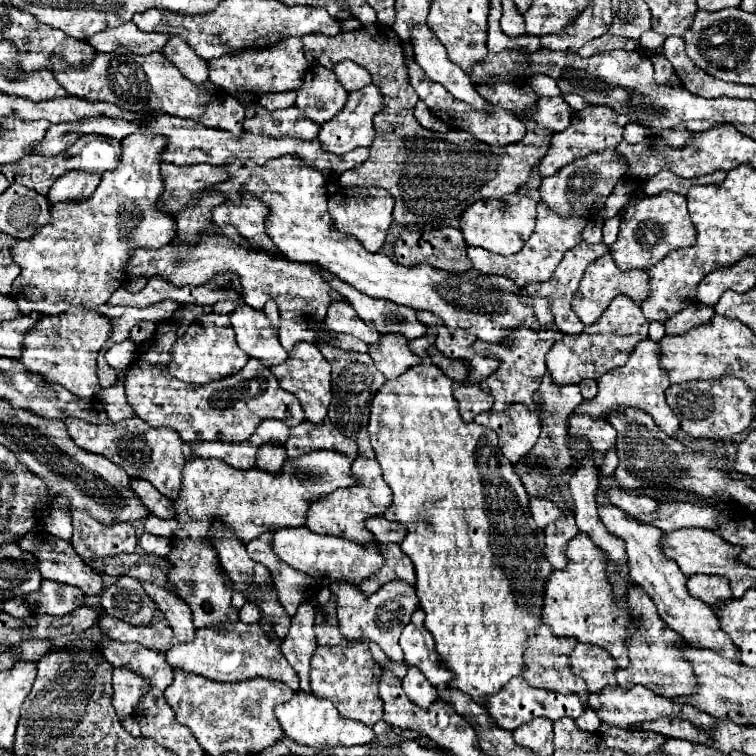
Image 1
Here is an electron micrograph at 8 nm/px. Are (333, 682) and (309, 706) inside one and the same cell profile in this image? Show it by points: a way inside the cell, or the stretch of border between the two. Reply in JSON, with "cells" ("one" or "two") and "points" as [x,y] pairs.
{"cells":"two","points":[[311,692],[314,697],[332,701],[342,717],[361,721],[364,725],[372,727]]}

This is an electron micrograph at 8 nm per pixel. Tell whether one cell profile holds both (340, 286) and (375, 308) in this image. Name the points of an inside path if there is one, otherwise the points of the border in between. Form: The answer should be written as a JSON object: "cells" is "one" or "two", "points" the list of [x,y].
{"cells":"one","points":[[357,300]]}

